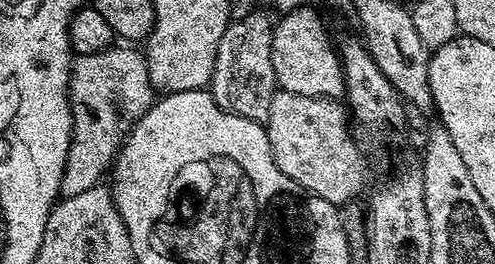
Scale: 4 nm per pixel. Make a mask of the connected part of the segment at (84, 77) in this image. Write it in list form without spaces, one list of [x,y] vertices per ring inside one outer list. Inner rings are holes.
[[[111,48],[95,54],[79,54],[73,59],[70,72],[70,117],[72,119],[72,137],[66,170],[62,173],[62,198],[80,196],[80,192],[88,192],[88,188],[99,185],[102,177],[111,173],[117,159],[118,151],[128,134],[128,127],[137,122],[142,115],[150,111],[156,101],[156,91],[149,78],[149,68],[145,57],[134,50],[118,50]]]

